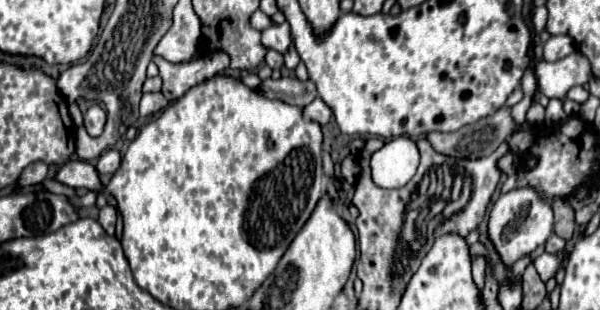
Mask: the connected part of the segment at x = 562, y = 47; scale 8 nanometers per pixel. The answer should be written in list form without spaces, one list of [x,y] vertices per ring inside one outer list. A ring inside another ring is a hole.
[[[551,35],[543,45],[545,61],[559,61],[567,57],[571,51],[575,51],[575,41],[569,35],[557,35],[557,37]]]

